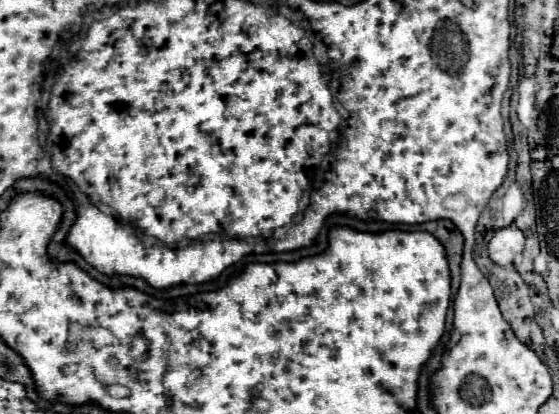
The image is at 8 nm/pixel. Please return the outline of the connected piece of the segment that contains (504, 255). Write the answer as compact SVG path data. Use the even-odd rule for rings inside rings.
M512 224L494 232L488 244L488 256L498 266L510 266L514 256L524 250L524 234Z

